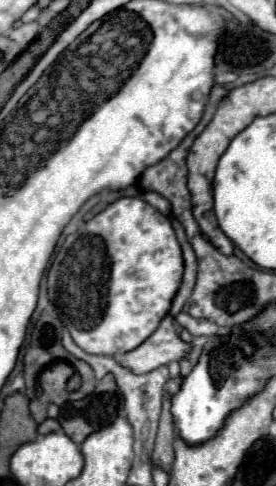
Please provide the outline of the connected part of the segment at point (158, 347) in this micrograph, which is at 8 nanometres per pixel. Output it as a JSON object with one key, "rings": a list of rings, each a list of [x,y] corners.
{"rings":[[[167,314],[161,320],[159,328],[125,358],[119,358],[119,362],[135,374],[141,374],[151,372],[169,362],[181,362],[189,354],[189,350],[191,344],[179,338],[179,334],[173,328],[173,316]]]}

